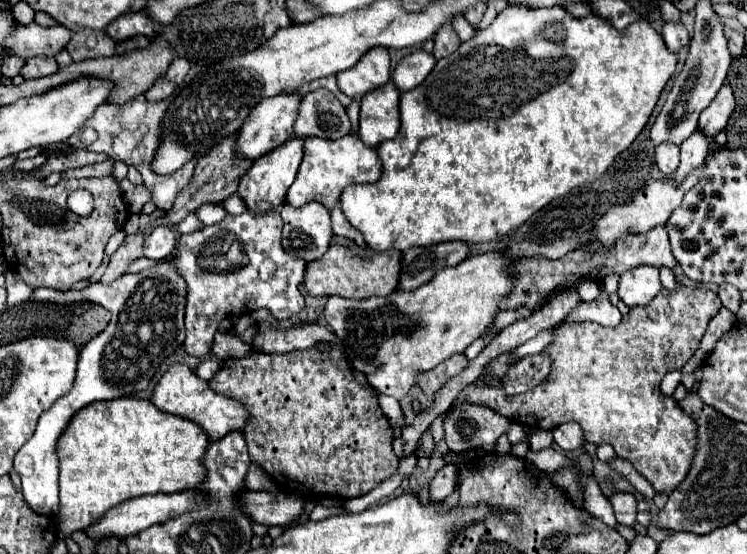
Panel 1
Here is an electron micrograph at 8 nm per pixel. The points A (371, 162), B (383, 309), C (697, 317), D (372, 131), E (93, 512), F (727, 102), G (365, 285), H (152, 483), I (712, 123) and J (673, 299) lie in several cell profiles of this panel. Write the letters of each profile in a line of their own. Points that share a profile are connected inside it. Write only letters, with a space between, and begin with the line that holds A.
A
B
C J
D
E H
F I
G

